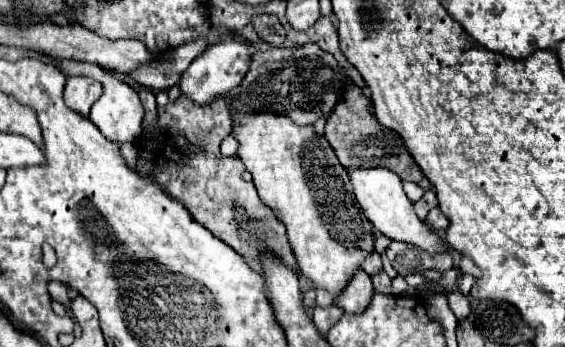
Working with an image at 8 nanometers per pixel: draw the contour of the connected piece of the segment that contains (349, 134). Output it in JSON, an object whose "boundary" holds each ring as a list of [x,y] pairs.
{"boundary":[[[354,83],[346,85],[346,93],[338,101],[338,105],[332,109],[332,113],[326,121],[326,139],[332,145],[332,149],[344,169],[386,167],[386,169],[394,171],[402,181],[412,181],[412,183],[420,185],[422,189],[432,187],[432,183],[426,179],[422,169],[416,165],[416,161],[408,153],[402,137],[378,123],[378,119],[374,117],[374,105],[372,105],[370,97],[362,95],[360,87],[356,87]]]}

